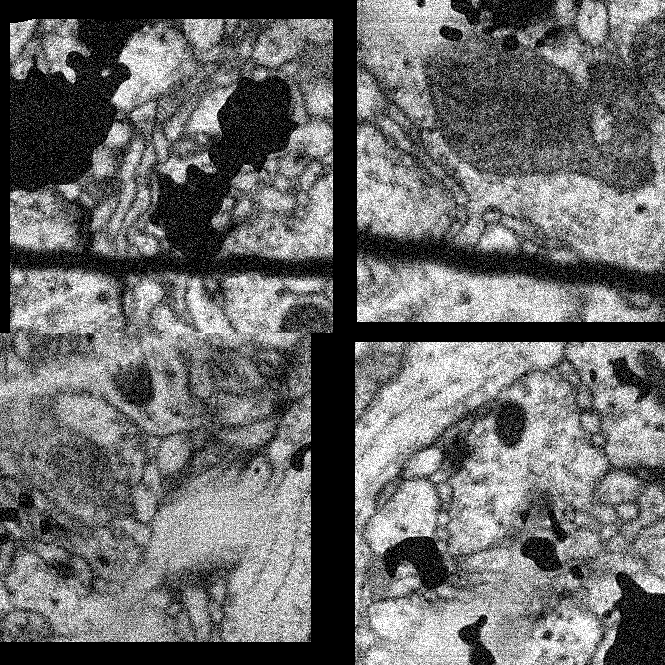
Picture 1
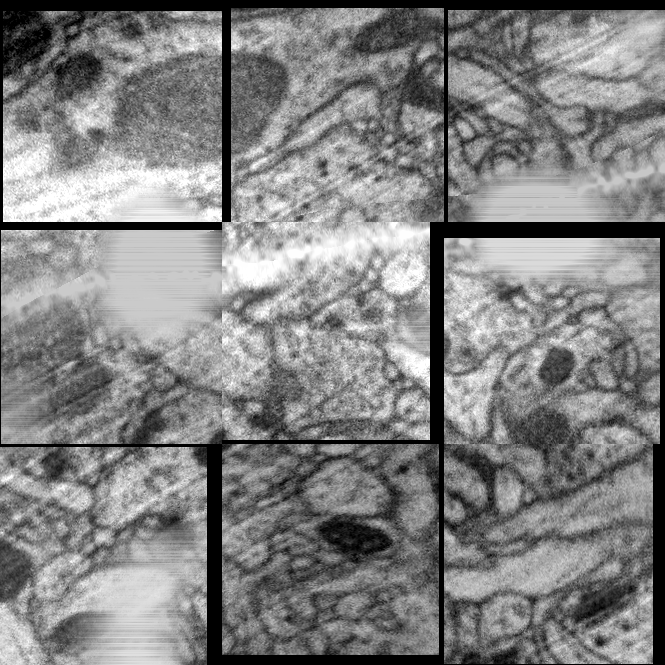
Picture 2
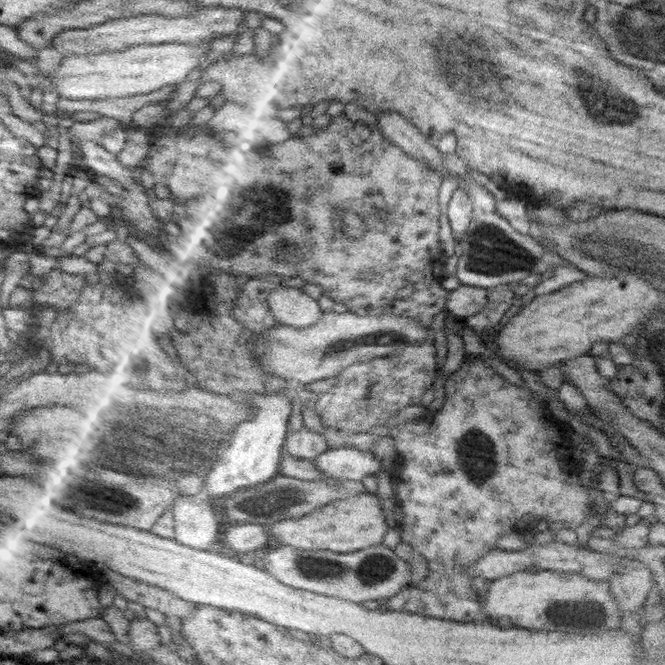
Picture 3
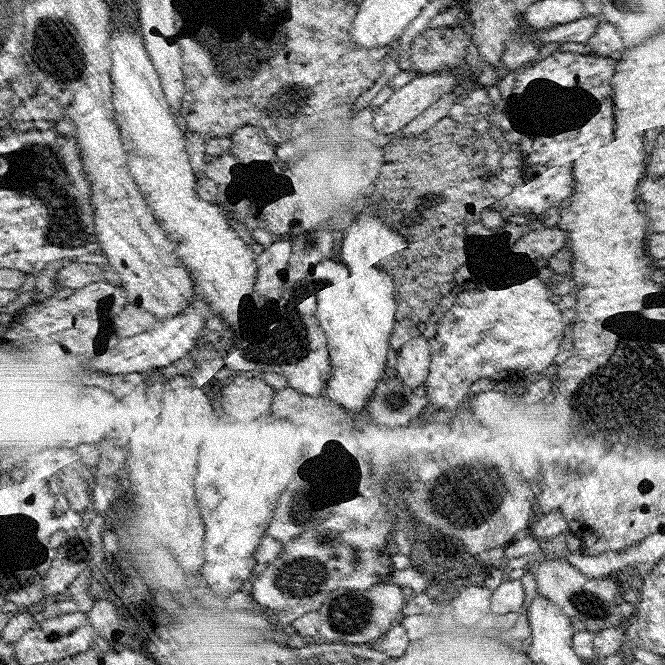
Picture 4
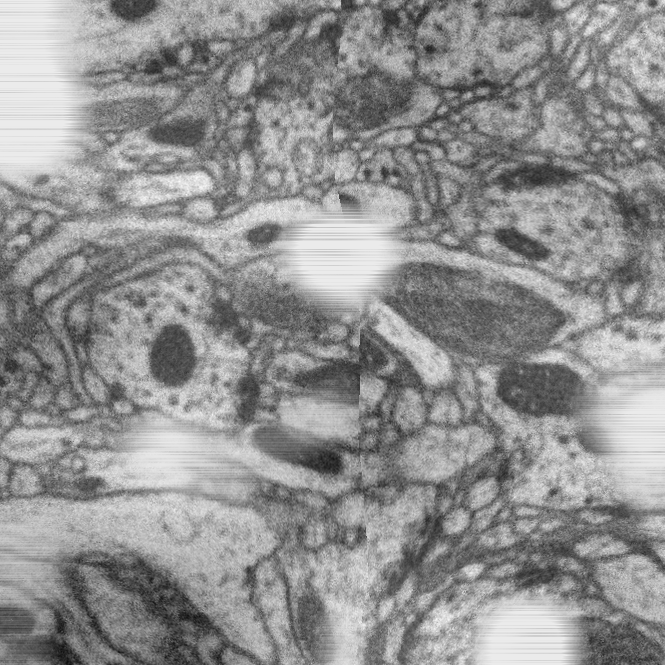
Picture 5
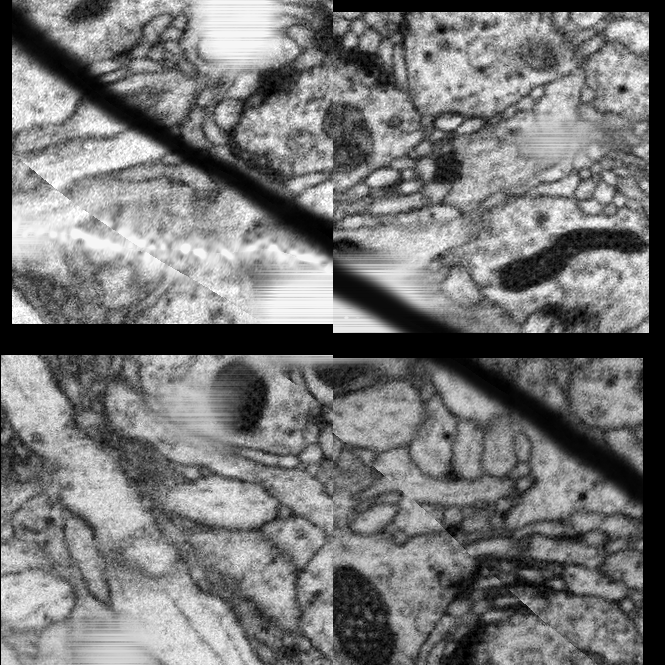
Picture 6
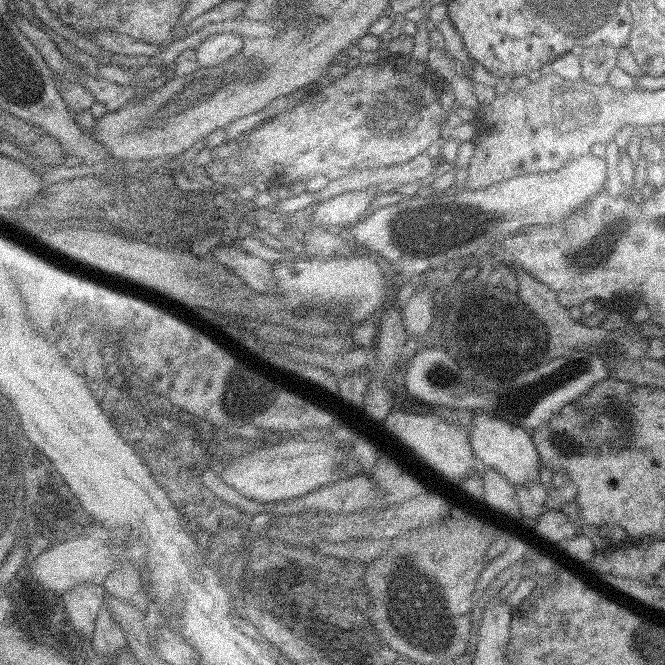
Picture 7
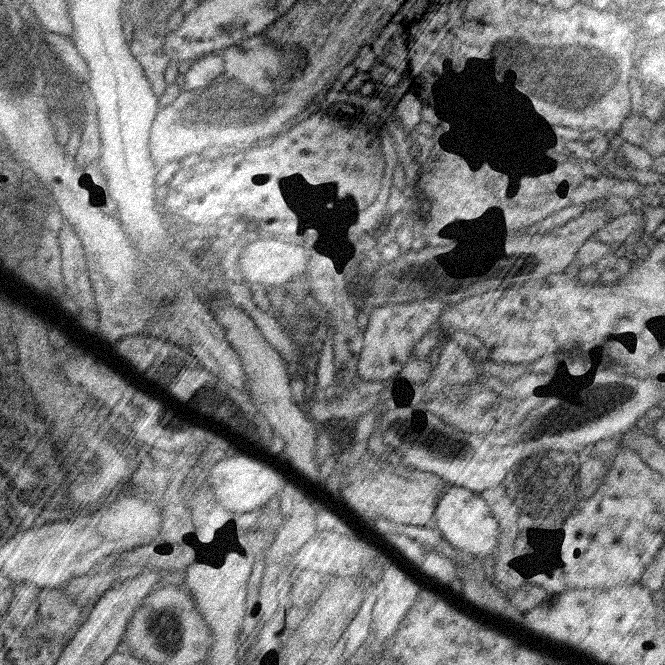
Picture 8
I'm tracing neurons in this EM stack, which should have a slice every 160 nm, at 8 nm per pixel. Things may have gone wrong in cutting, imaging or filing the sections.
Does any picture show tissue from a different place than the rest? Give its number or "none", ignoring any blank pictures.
4

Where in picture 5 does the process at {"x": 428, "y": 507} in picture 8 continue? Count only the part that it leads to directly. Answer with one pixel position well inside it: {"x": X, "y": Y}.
{"x": 317, "y": 418}

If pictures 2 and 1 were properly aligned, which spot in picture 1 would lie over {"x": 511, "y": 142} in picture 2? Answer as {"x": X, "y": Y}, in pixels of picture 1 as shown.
{"x": 165, "y": 162}

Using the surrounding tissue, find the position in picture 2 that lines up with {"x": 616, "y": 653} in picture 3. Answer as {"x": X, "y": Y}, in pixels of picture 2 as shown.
{"x": 64, "y": 664}

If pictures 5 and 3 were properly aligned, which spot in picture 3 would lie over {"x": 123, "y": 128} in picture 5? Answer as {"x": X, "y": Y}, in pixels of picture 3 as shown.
{"x": 547, "y": 255}

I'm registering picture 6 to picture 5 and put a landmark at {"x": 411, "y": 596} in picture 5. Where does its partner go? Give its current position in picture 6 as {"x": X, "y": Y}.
{"x": 474, "y": 617}

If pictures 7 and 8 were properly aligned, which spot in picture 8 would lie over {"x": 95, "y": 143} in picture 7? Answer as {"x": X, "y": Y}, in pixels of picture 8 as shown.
{"x": 69, "y": 165}

